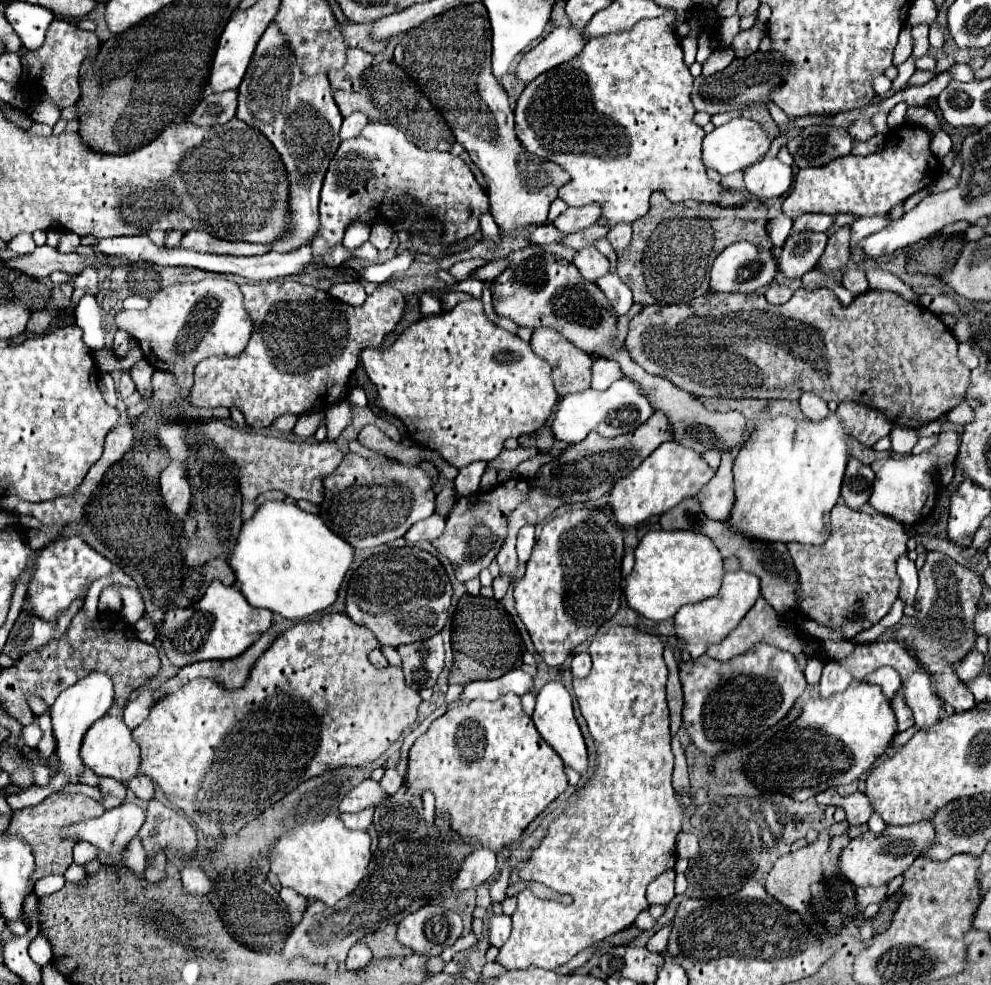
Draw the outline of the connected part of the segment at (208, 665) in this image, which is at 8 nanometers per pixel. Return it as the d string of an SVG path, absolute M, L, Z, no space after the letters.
M269 629L267 633L261 635L259 641L255 641L243 655L235 657L235 659L227 659L227 661L197 661L191 665L185 665L175 677L171 677L169 681L165 681L159 689L163 693L173 693L179 687L183 687L187 681L191 679L213 679L217 681L221 687L225 689L237 689L245 683L249 669L253 667L253 663L265 653L265 649L273 643L275 635L273 629Z

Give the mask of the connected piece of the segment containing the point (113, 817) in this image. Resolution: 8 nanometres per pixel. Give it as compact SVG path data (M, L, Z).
M121 803L119 807L105 811L101 817L75 823L73 827L65 827L63 835L65 837L77 837L79 841L89 841L99 851L103 851L107 857L111 857L111 863L107 863L107 867L113 867L115 871L121 871L125 867L123 853L125 853L127 845L135 839L135 835L141 829L143 823L145 823L145 811L139 805L135 805L135 803Z

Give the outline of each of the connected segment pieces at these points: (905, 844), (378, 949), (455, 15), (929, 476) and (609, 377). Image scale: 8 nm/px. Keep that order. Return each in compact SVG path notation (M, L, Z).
M919 821L913 825L903 827L887 827L883 833L863 833L861 837L855 837L849 841L849 845L843 849L839 857L839 871L855 885L855 887L879 887L889 881L893 881L897 875L903 875L911 863L933 845L935 827L933 821Z
M389 925L389 927L381 929L381 931L365 935L363 943L373 951L373 959L411 955L411 951L395 939L395 931L397 931L397 925Z
M485 5L455 7L407 31L395 47L395 63L421 87L449 123L455 139L483 171L491 215L499 229L509 233L531 225L545 225L549 205L557 199L557 189L569 181L569 175L555 163L527 153L515 137L507 93L491 71L491 23Z
M943 431L939 437L939 443L921 455L901 455L901 457L889 457L889 459L877 459L871 469L875 473L873 493L869 497L869 503L883 515L893 517L901 525L913 525L933 513L935 497L937 497L937 485L935 485L935 465L939 463L953 463L959 451L961 437L955 431Z
M599 359L593 363L593 383L591 387L597 391L605 391L611 387L613 381L621 379L621 367L619 363L613 363L613 359Z

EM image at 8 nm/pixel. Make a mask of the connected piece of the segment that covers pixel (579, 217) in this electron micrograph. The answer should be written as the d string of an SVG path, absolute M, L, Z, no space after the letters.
M585 205L585 207L569 207L565 213L561 213L553 223L563 233L577 233L585 227L591 227L601 217L599 205Z

